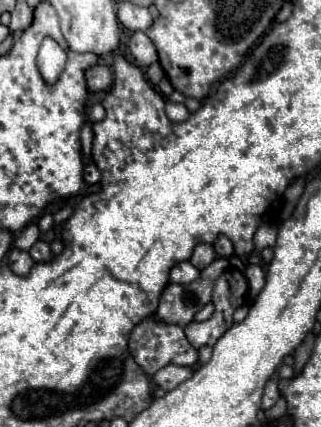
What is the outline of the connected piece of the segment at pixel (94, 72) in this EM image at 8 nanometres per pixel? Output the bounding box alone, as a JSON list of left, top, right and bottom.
[84,64,112,92]

